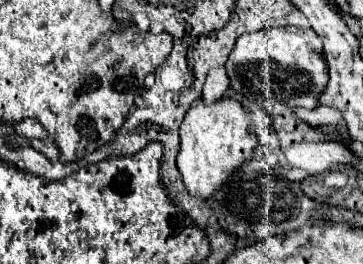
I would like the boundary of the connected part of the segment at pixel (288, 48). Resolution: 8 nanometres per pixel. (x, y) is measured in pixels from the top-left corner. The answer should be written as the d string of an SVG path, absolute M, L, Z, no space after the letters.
M274 26L252 34L242 34L226 60L232 88L250 100L284 100L296 108L316 108L328 84L328 64L324 62L322 40L312 28Z

